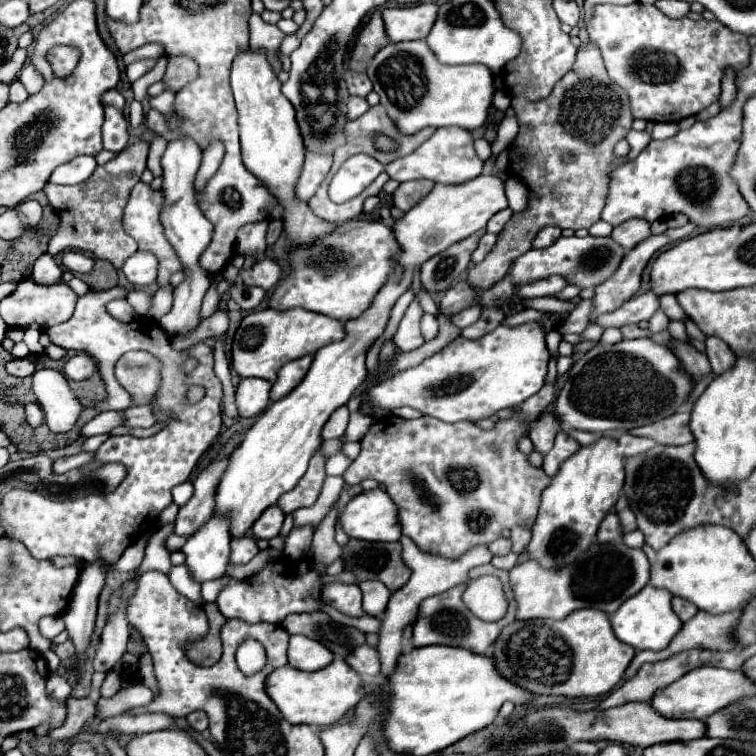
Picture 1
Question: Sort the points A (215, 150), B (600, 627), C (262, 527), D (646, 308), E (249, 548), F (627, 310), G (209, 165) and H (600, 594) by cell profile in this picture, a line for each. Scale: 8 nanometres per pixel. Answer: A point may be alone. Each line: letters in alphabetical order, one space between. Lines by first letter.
A G
B
C
D F
E
H

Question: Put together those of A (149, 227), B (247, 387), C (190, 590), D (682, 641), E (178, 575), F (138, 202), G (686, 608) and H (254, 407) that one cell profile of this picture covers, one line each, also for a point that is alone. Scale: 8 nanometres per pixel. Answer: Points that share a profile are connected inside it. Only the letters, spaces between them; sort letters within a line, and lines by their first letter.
A F
B H
C E
D
G

